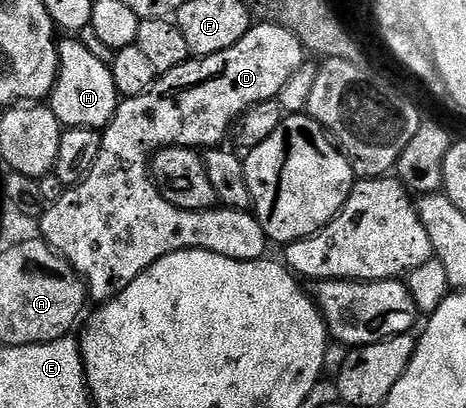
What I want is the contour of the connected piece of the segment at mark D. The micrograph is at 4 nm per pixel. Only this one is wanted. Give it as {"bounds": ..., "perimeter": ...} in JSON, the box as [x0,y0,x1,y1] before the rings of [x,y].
{"bounds":[39,21,307,301],"perimeter":[[[261,21],[250,27],[249,32],[238,43],[231,45],[231,49],[223,49],[223,53],[215,53],[214,55],[206,55],[204,57],[190,57],[183,65],[164,72],[147,93],[136,95],[130,99],[122,98],[118,102],[117,112],[113,114],[112,121],[101,131],[101,152],[91,169],[91,173],[87,173],[84,181],[77,184],[77,186],[62,190],[61,196],[58,199],[52,200],[46,206],[45,212],[42,213],[39,220],[39,226],[41,226],[41,231],[39,231],[40,238],[44,239],[58,255],[63,256],[77,271],[77,274],[84,279],[88,294],[92,298],[94,295],[97,301],[113,299],[128,283],[135,281],[135,277],[139,277],[139,273],[143,273],[148,267],[155,265],[155,261],[159,261],[176,251],[210,251],[211,253],[219,253],[223,257],[242,259],[243,261],[266,258],[267,251],[265,251],[265,247],[267,248],[267,240],[263,233],[263,225],[259,225],[256,215],[245,209],[188,211],[187,209],[179,209],[175,205],[171,205],[171,201],[164,199],[161,191],[157,188],[157,184],[151,178],[151,156],[153,152],[159,151],[163,147],[193,147],[194,145],[201,145],[197,143],[205,143],[204,145],[220,144],[222,142],[221,138],[225,134],[230,134],[231,128],[242,118],[245,111],[249,111],[253,106],[268,99],[278,98],[283,85],[287,85],[287,81],[301,68],[301,64],[306,62],[306,59],[307,52],[301,46],[295,33],[291,33],[287,28],[281,27],[277,23]]]}

